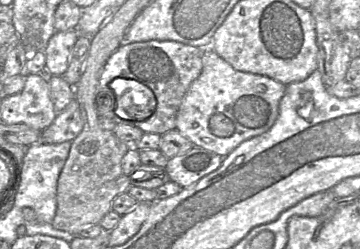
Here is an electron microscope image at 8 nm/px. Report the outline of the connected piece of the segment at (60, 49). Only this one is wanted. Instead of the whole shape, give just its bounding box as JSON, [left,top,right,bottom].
[44,29,79,76]

